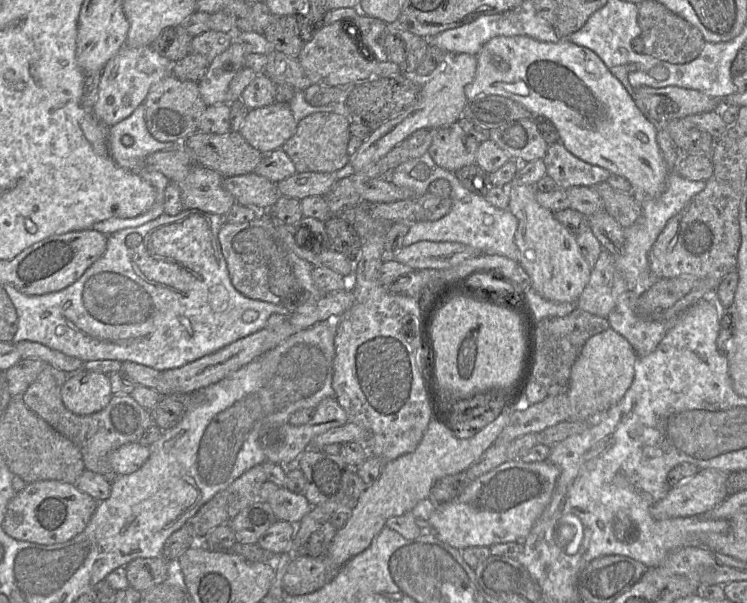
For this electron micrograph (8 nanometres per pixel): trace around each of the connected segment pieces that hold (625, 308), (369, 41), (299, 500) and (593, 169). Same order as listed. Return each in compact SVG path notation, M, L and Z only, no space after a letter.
M633 290L623 292L607 319L610 327L629 341L637 356L644 357L656 349L678 315L661 321L639 316L635 312L635 299L640 294Z
M357 9L357 15L353 19L345 20L344 23L347 23L349 32L351 32L353 24L356 23L359 35L368 47L370 55L374 56L377 61L389 61L386 59L385 52L381 46L381 35L385 31L386 23L361 13L359 9Z
M279 487L266 502L271 506L278 521L291 523L299 523L312 509L305 495L294 493L284 487Z
M560 142L549 145L543 160L546 174L563 190L574 186L596 187L611 176L608 170L577 158Z

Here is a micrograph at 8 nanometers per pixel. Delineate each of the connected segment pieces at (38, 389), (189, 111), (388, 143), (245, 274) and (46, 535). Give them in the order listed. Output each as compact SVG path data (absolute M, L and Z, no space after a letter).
M47 364L26 389L21 397L22 401L30 410L78 447L85 470L113 480L116 475L109 462L111 454L121 446L135 443L140 439L153 424L151 412L141 407L130 395L113 395L103 410L87 416L76 415L65 407L61 396L61 390L67 378L66 372Z
M172 74L153 84L143 103L147 129L155 139L162 142L182 142L197 131L200 118L207 107L197 82L180 80Z
M446 52L437 69L428 78L421 79L422 92L419 100L395 118L379 128L373 129L369 138L363 141L357 153L350 160L355 172L377 162L421 129L455 126L462 117L463 109L467 103L465 87L474 80L477 64L477 55Z
M260 213L254 220L238 224L225 221L218 239L231 283L245 297L284 307L290 313L322 297L312 279L314 266L287 245L270 215Z
M57 480L28 483L9 501L2 528L7 535L16 540L42 545L65 543L86 528L98 503L73 484Z

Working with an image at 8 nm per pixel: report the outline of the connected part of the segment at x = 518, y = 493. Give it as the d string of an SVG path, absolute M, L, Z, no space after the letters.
M507 460L472 479L455 499L438 504L429 518L431 530L440 540L460 550L505 542L522 543L549 504L558 476L558 468L548 460Z

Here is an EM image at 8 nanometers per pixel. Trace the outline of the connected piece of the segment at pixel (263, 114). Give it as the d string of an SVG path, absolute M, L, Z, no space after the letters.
M274 102L250 109L239 133L263 155L279 150L294 135L297 122L289 104Z

